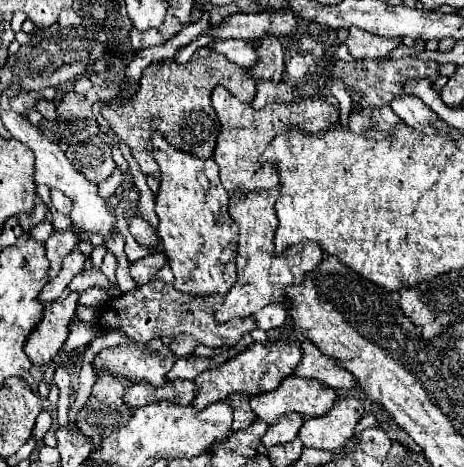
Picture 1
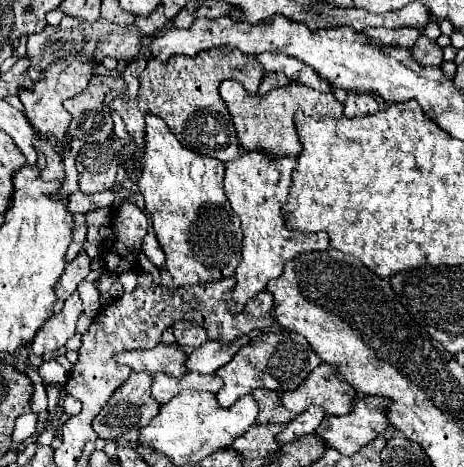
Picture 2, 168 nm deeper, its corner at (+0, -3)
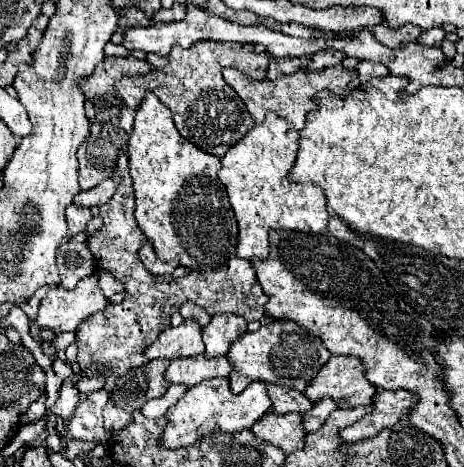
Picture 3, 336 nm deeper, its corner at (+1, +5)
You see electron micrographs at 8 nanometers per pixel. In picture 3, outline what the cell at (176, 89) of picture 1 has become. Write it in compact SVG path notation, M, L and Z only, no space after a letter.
M197 42L191 48L181 48L175 44L167 56L167 66L151 70L145 76L121 78L115 84L115 90L121 94L125 106L137 110L143 92L153 92L173 114L175 126L183 138L199 146L201 150L223 156L233 144L237 144L253 126L253 118L245 110L245 104L229 88L221 76L221 68L231 66L253 80L265 78L267 66L271 62L269 54L255 54L253 48L245 44L217 44L217 42Z

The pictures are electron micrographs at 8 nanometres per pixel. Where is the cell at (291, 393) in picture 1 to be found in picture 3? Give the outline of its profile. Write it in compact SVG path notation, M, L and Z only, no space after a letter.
M331 356L321 372L307 384L303 394L311 402L331 398L339 408L355 408L371 402L375 386L365 380L359 358Z

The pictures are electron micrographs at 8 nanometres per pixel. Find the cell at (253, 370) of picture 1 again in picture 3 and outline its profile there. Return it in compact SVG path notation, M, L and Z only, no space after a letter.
M285 320L285 322L265 324L257 332L247 332L245 336L237 338L231 344L227 358L233 368L229 374L229 388L235 394L239 394L245 390L249 382L255 380L271 382L283 388L303 390L305 384L309 384L313 376L317 376L319 368L331 358L331 354L317 336L307 332L303 326Z

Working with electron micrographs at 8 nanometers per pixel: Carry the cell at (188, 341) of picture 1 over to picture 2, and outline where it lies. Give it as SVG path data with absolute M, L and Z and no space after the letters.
M176 322L172 328L174 328L176 342L182 344L182 346L198 348L200 344L204 344L208 340L208 334L206 334L206 330L200 324L194 324L194 322Z

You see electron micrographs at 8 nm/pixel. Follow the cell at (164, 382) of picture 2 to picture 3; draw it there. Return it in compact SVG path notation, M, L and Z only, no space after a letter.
M191 356L191 358L177 358L165 370L165 380L169 384L185 384L195 386L201 380L209 378L227 378L231 372L231 364L225 356L219 358L205 358L205 356Z

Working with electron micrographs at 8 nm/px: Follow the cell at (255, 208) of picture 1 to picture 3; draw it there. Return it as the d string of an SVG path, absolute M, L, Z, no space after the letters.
M269 112L263 124L257 124L247 136L243 136L221 158L219 180L223 182L235 218L239 224L237 256L245 260L269 258L269 232L293 230L305 234L321 234L327 230L329 212L325 206L325 194L315 184L293 184L287 174L295 164L299 132L281 120L275 112Z

